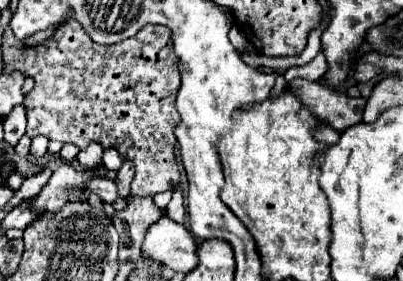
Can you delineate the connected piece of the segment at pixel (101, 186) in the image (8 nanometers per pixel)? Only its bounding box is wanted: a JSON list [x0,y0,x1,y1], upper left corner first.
[69,179,117,203]

